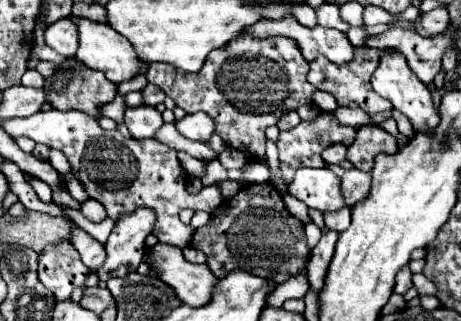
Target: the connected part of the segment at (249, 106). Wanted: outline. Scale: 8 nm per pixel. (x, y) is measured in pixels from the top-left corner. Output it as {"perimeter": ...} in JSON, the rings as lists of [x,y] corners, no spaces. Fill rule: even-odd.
{"perimeter":[[[240,35],[226,43],[226,47],[212,51],[198,75],[178,71],[164,63],[152,63],[146,77],[186,113],[204,111],[214,119],[214,133],[220,135],[228,147],[246,155],[248,165],[242,167],[242,185],[250,185],[270,181],[270,171],[264,163],[264,131],[276,125],[286,111],[312,103],[316,89],[306,83],[306,71],[308,61],[302,59],[302,53],[298,53],[298,47],[294,47],[290,39],[250,39],[250,35]]]}

